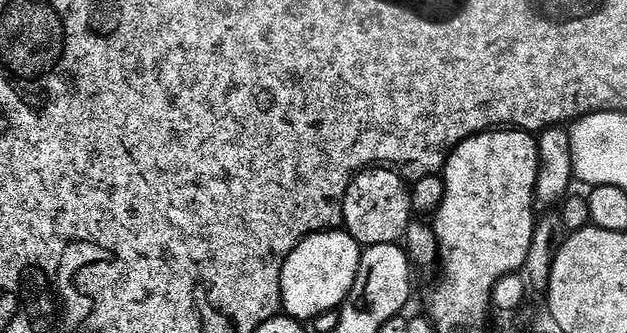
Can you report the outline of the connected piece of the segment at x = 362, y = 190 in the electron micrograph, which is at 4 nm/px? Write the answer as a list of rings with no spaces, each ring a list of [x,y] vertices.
[[[377,165],[353,176],[341,202],[341,219],[344,230],[362,248],[371,245],[401,243],[407,225],[414,218],[412,197],[406,180],[396,170]]]

